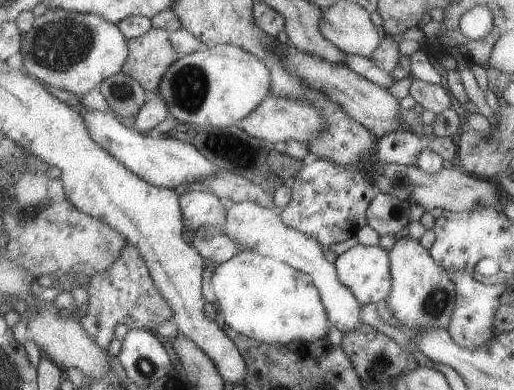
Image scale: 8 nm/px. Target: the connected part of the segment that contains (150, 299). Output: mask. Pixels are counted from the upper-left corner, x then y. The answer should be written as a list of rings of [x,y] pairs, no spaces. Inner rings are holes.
[[[129,244],[112,268],[104,272],[96,272],[90,278],[87,290],[90,294],[90,302],[87,314],[81,318],[82,326],[105,349],[110,346],[114,338],[117,338],[116,330],[120,324],[128,325],[130,328],[150,329],[164,324],[166,320],[173,322],[174,310],[156,288],[146,258],[136,246]]]

